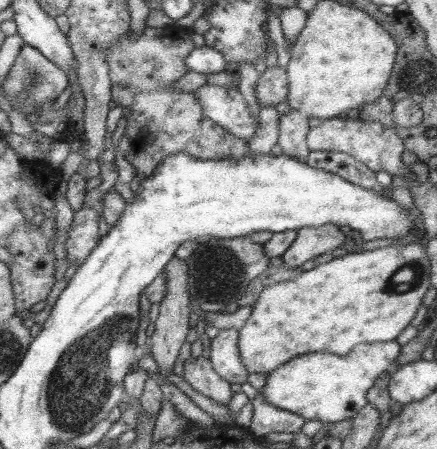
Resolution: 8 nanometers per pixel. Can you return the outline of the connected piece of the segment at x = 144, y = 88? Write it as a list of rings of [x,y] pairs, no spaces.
[[[147,25],[134,39],[128,32],[106,49],[112,101],[127,116],[124,134],[132,154],[126,160],[138,174],[155,173],[167,155],[179,151],[197,159],[243,159],[250,151],[248,140],[235,137],[204,115],[195,94],[171,88],[188,72],[185,59],[196,49],[192,34],[191,27],[173,25],[156,29]]]

